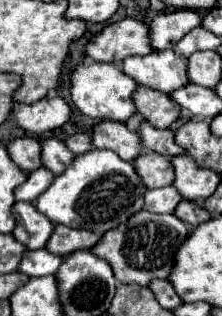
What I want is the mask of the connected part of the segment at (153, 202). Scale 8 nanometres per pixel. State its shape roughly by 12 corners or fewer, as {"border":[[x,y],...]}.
{"border":[[171,186],[147,190],[143,208],[173,214],[179,192]]}

